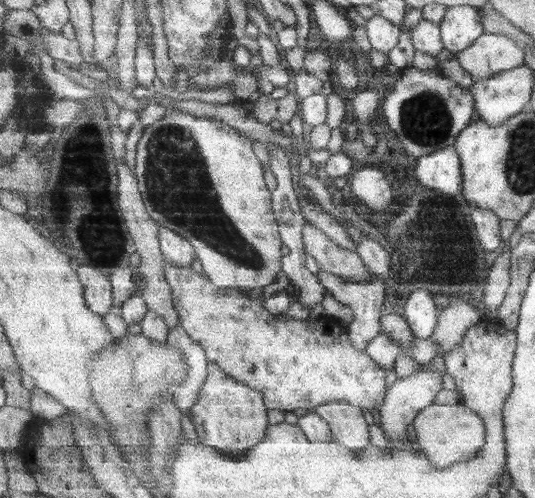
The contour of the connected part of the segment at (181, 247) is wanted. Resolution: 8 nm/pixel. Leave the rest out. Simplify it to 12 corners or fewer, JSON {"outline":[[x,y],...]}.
{"outline":[[159,225],[160,248],[172,265],[191,267],[194,246]]}

